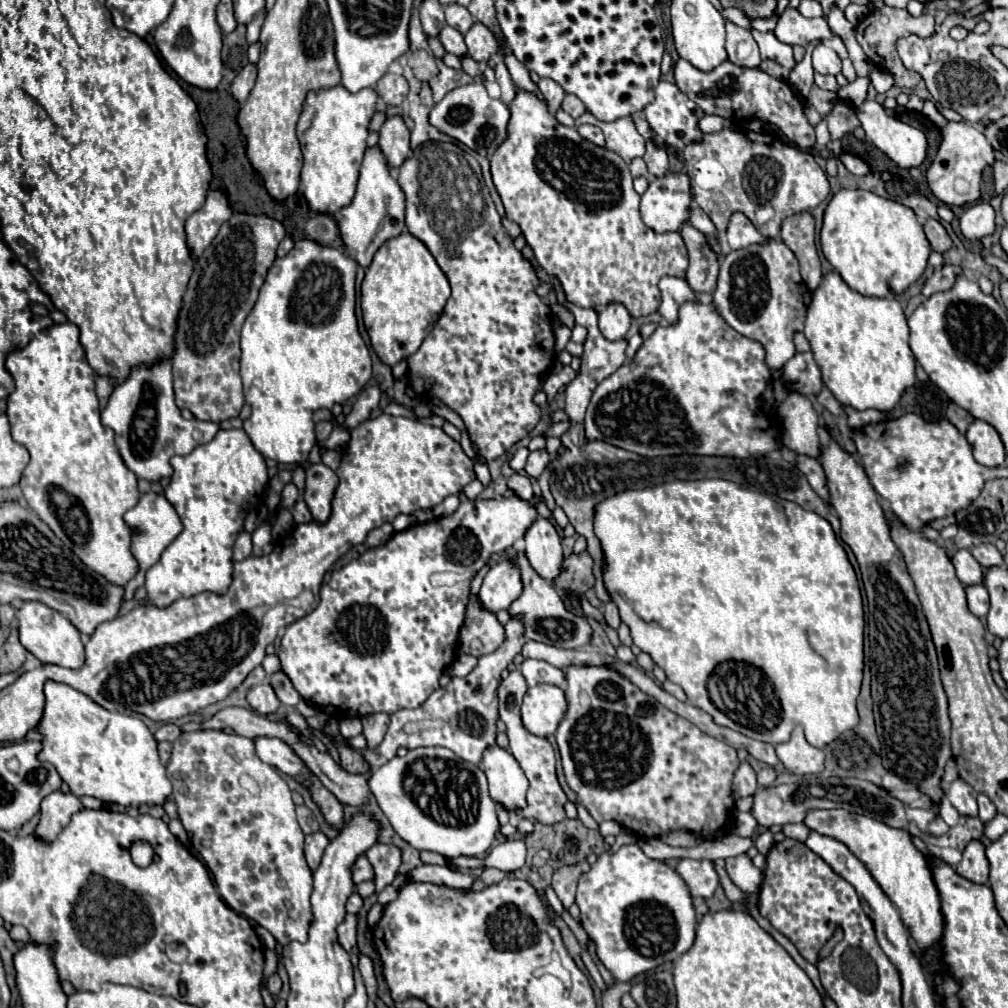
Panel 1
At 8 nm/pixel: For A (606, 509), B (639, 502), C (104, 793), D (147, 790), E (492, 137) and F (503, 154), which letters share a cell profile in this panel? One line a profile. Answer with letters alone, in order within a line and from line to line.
A B
C D
E
F

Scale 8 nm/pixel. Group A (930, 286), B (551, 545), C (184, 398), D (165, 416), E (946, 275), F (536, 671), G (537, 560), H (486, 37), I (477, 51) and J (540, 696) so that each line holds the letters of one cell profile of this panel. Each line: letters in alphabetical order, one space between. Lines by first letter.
A E
B G
C
D
F
H I
J

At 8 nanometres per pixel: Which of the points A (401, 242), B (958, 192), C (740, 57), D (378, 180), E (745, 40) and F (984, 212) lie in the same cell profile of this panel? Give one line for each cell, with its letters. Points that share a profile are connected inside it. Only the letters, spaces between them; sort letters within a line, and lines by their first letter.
A
B
C E
D
F

